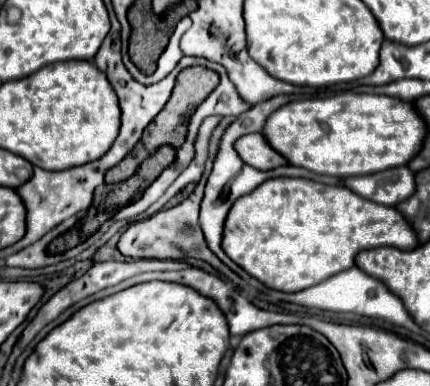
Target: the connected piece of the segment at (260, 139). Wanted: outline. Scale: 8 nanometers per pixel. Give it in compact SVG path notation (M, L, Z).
M251 133L251 135L243 135L241 139L237 139L235 143L237 147L237 155L251 167L267 171L267 169L275 169L285 165L287 161L269 147L269 143L265 141L265 137L261 133Z

